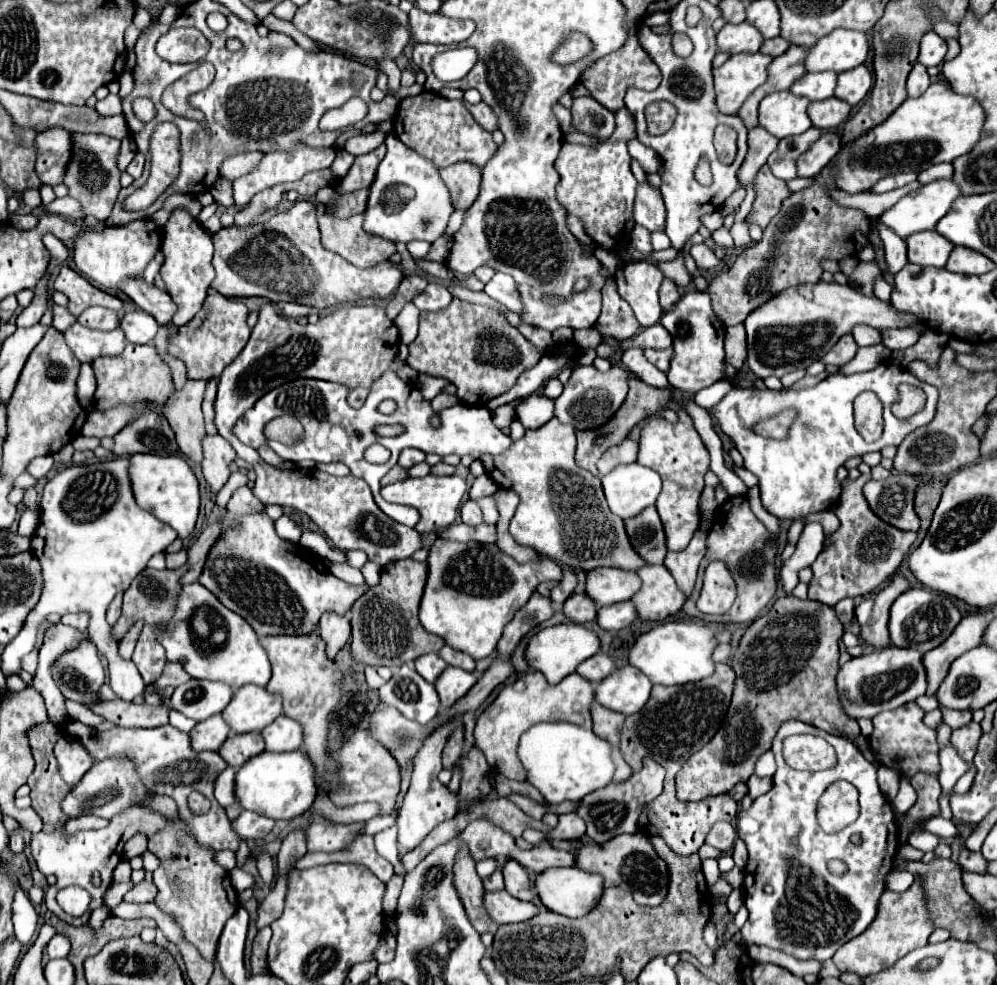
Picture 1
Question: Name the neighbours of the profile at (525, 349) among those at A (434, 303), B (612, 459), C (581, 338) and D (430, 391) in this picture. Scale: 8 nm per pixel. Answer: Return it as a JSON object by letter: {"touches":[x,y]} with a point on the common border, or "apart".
{"A":{"touches":[440,309]},"B":"apart","C":"apart","D":{"touches":[434,376]}}

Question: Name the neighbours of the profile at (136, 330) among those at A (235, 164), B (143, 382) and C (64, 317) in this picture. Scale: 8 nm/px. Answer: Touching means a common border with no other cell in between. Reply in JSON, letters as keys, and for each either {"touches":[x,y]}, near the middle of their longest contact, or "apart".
{"A":"apart","B":{"touches":[139,344]},"C":"apart"}

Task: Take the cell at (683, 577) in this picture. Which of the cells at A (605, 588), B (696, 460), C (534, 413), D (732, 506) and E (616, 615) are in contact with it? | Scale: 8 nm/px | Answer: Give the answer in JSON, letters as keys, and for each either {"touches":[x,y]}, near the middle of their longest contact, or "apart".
{"A":"apart","B":{"touches":[688,543]},"C":"apart","D":{"touches":[700,563]},"E":"apart"}

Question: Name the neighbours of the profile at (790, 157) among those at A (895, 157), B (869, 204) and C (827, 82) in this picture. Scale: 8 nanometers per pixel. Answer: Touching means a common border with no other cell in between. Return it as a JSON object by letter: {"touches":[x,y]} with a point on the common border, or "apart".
{"A":"apart","B":"apart","C":"apart"}

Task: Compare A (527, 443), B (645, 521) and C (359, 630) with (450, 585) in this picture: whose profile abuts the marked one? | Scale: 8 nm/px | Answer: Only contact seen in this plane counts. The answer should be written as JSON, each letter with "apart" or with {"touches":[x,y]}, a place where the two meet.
{"A":{"touches":[553,560]},"B":"apart","C":{"touches":[426,630]}}

